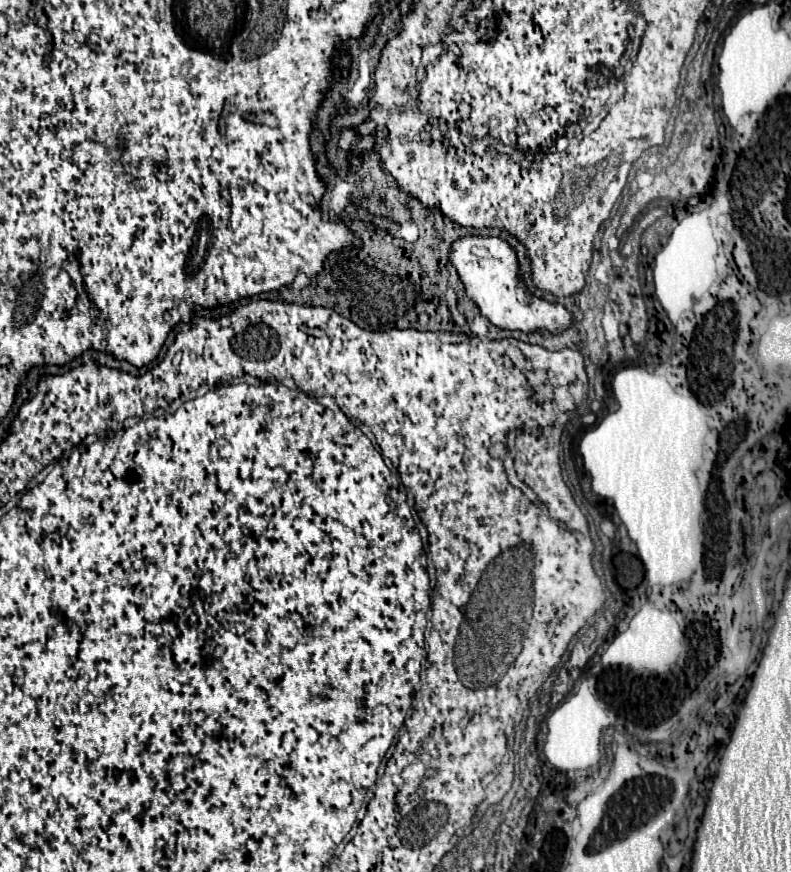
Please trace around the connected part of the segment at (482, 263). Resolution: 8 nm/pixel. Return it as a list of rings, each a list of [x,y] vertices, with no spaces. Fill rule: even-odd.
[[[461,236],[451,246],[449,262],[457,270],[467,296],[477,304],[481,314],[501,330],[519,330],[523,334],[547,330],[551,334],[563,334],[575,324],[573,312],[563,304],[549,302],[527,292],[527,286],[519,280],[517,254],[501,236]]]

